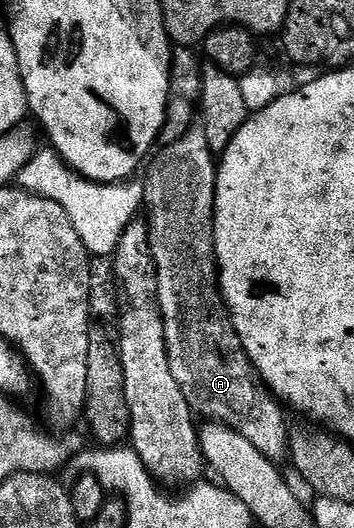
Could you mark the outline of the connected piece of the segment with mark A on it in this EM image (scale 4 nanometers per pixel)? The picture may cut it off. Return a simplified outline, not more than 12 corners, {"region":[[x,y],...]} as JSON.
{"region":[[201,127],[142,186],[168,367],[194,414],[260,455],[283,406],[218,288]]}

